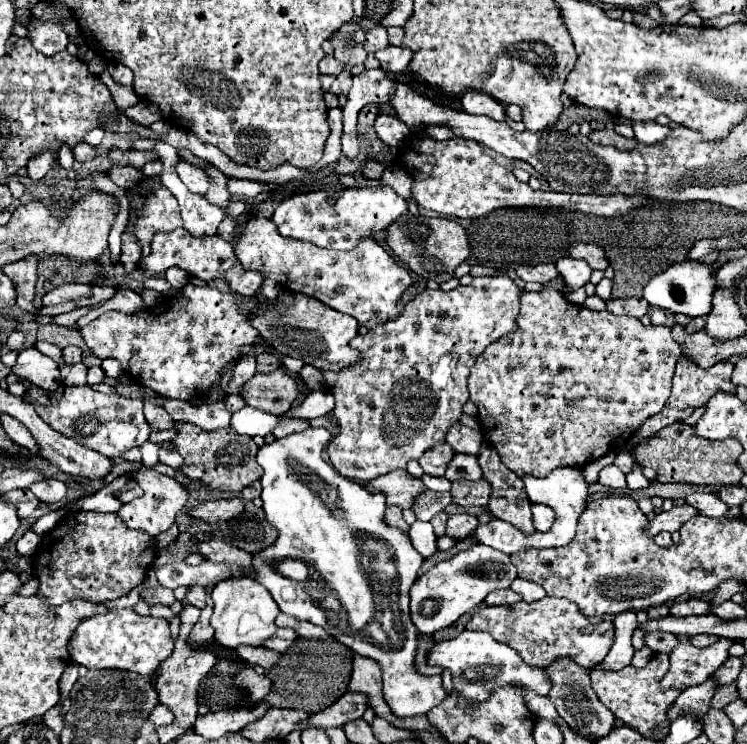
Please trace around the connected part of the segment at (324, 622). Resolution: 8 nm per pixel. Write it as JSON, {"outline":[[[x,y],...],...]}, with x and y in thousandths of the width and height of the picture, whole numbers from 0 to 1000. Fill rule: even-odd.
{"outline":[[[411,575],[408,581],[387,583],[382,589],[368,591],[365,597],[355,597],[352,602],[347,602],[344,621],[355,632],[349,640],[352,685],[357,699],[371,710],[373,723],[363,737],[341,742],[336,750],[336,761],[320,763],[320,769],[349,782],[363,796],[376,823],[411,833],[416,839],[424,839],[435,844],[446,858],[467,868],[473,876],[505,887],[513,898],[515,944],[521,946],[523,957],[531,965],[550,965],[550,962],[569,960],[598,938],[598,927],[593,925],[590,909],[566,909],[553,895],[553,884],[558,874],[558,860],[556,860],[558,844],[556,839],[550,839],[550,828],[548,828],[548,790],[558,780],[558,766],[564,763],[569,750],[553,737],[545,715],[515,704],[518,669],[513,667],[513,661],[491,661],[489,653],[483,653],[481,648],[473,648],[470,642],[456,640],[443,626],[443,621],[435,616],[435,599],[440,597],[440,591],[443,591],[443,581],[438,575]],[[486,718],[513,723],[526,742],[531,777],[521,798],[513,798],[513,796],[502,798],[502,793],[497,790],[497,782],[489,774],[489,763],[481,753],[481,737],[478,737],[478,723]],[[382,750],[406,753],[414,763],[411,780],[398,782],[379,774],[371,766],[371,758],[373,753],[382,753]]]}

